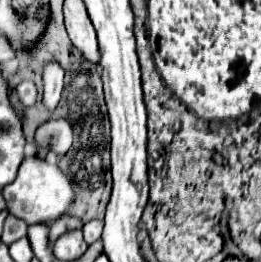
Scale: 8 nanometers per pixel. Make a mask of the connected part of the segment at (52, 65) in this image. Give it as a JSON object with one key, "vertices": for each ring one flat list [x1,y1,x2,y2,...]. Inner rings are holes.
{"vertices":[[50,61,46,63,42,77,44,77,44,105,48,109,54,109,64,89,64,69,56,61]]}

